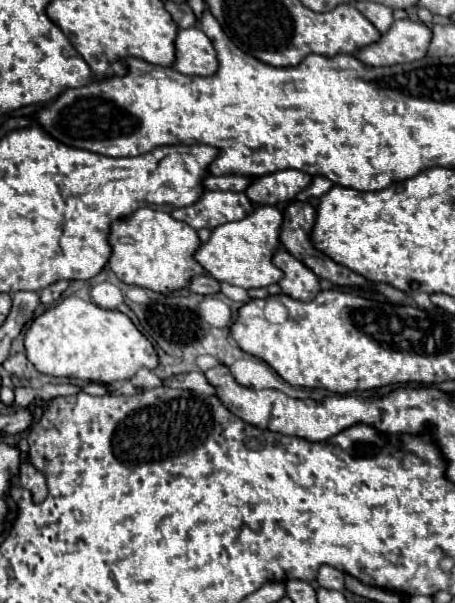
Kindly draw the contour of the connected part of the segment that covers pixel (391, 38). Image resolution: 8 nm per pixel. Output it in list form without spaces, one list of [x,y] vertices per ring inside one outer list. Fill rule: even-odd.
[[[410,19],[394,21],[392,27],[380,35],[378,41],[356,51],[356,57],[374,67],[396,65],[402,61],[418,61],[426,55],[428,43],[432,39],[430,29],[424,23]]]

